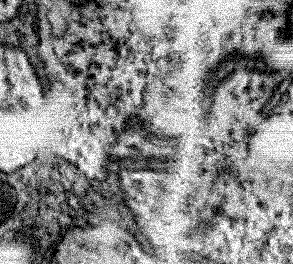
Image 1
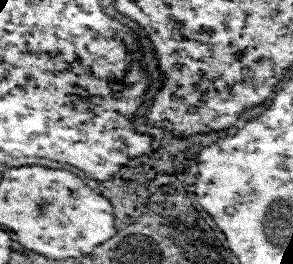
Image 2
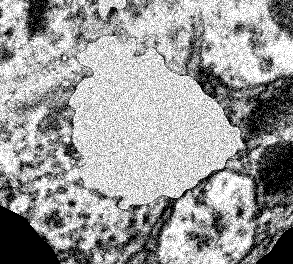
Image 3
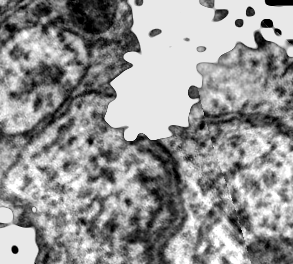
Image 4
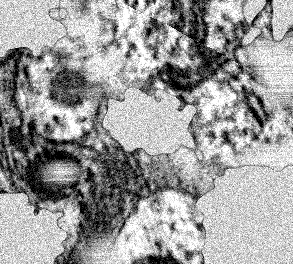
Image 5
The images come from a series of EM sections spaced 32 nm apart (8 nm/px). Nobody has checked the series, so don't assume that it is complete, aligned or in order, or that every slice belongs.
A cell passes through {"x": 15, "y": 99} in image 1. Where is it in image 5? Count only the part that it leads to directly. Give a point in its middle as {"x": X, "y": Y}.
{"x": 57, "y": 77}

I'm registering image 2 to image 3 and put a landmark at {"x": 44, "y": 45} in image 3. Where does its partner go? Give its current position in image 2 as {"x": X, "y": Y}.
{"x": 184, "y": 6}

